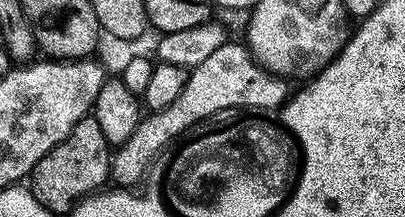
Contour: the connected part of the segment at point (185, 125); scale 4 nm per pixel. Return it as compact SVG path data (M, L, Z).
M229 43L222 47L222 51L217 51L214 55L210 55L210 59L206 59L206 63L202 63L198 68L191 70L191 77L189 82L186 83L186 89L179 96L177 100L170 107L166 108L166 110L162 110L160 112L153 112L151 115L145 116L143 120L141 120L140 126L138 127L138 131L134 131L134 135L130 137L126 144L119 146L115 150L113 159L112 159L112 181L115 182L117 186L121 189L126 189L129 191L135 190L137 187L143 186L145 182L147 182L151 172L156 168L158 162L179 142L181 139L187 138L189 136L188 133L191 131L195 125L203 126L205 123L203 121L208 121L211 117L216 117L219 113L228 113L231 109L244 109L240 111L268 111L264 109L276 109L276 111L283 110L284 106L288 104L290 100L290 92L288 93L288 85L287 80L281 79L277 74L269 72L263 65L260 64L259 61L256 60L252 55L251 49L245 47L243 44L235 45L235 43Z

